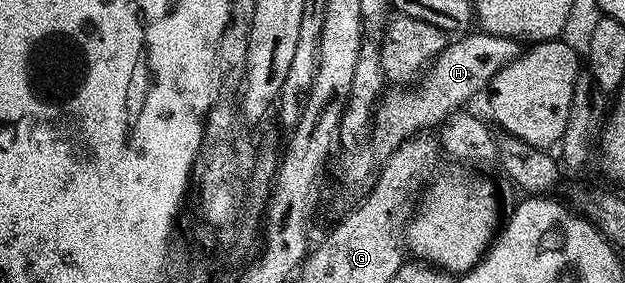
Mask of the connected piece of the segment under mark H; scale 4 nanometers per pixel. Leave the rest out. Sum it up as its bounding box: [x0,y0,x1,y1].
[372,30,520,157]

